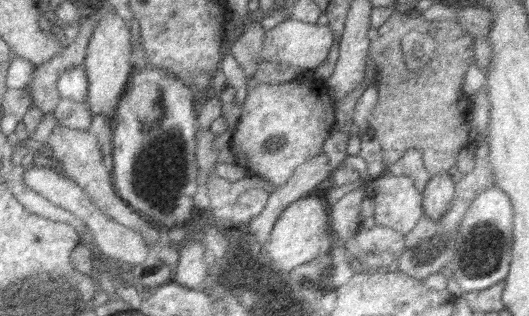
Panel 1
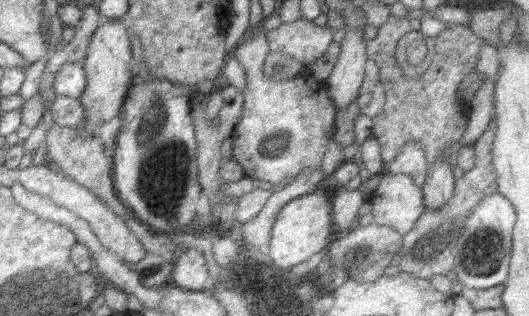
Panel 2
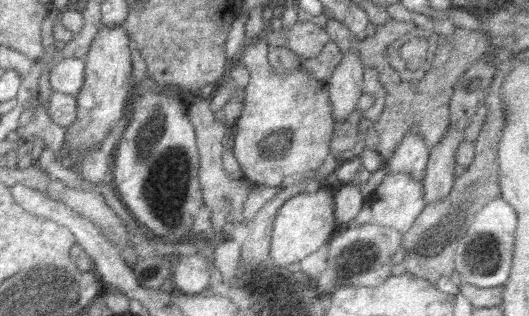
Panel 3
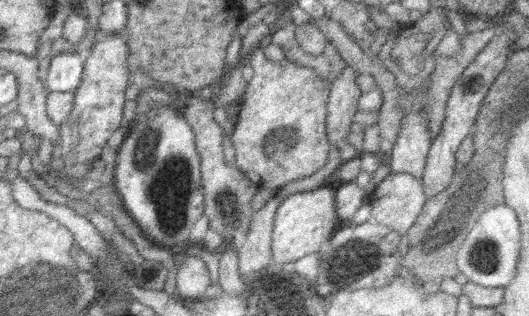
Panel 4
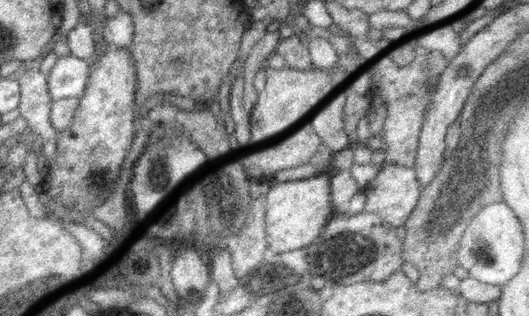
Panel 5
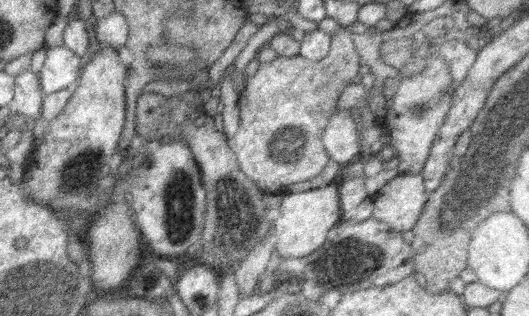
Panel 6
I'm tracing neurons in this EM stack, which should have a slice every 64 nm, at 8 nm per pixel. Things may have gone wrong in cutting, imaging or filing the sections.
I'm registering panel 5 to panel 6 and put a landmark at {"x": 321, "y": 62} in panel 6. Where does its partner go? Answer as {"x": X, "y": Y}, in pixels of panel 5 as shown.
{"x": 329, "y": 73}

